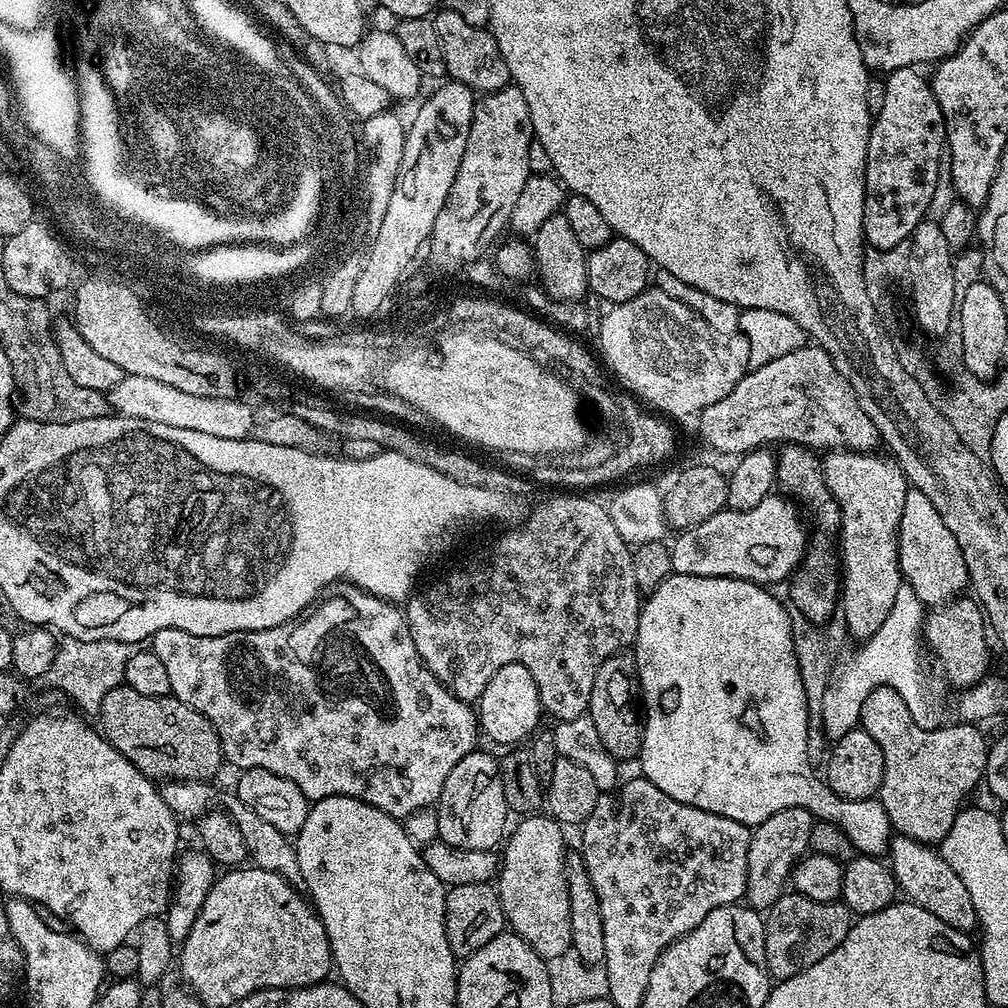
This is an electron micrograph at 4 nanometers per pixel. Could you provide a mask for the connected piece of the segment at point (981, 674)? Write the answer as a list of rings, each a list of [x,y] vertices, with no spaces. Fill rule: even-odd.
[[[969,598],[949,600],[946,604],[933,607],[925,615],[922,629],[922,640],[932,647],[934,655],[940,659],[940,668],[944,676],[960,690],[967,689],[989,675],[988,668],[988,636],[986,617],[977,601]],[[984,628],[985,632],[984,633]],[[988,635],[988,636],[987,636]]]

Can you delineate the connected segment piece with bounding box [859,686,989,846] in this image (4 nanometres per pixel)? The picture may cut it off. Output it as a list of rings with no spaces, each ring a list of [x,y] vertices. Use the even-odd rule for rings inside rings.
[[[878,686],[870,690],[866,702],[862,702],[859,727],[863,728],[878,746],[882,746],[884,769],[878,799],[890,818],[893,829],[901,836],[909,836],[923,844],[939,845],[946,838],[954,818],[965,803],[964,795],[972,792],[984,778],[984,767],[988,757],[989,741],[979,732],[976,724],[948,722],[939,728],[923,728],[914,722],[902,694],[890,686]]]

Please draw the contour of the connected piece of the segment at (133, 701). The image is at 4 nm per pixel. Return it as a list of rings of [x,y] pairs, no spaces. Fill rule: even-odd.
[[[119,686],[102,700],[99,731],[126,759],[153,782],[170,780],[211,781],[225,763],[224,751],[214,726],[198,710],[176,696],[150,698],[138,690]]]

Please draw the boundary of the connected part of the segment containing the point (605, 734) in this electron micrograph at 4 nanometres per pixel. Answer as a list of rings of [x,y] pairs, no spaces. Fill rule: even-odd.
[[[621,650],[606,662],[602,662],[598,670],[598,678],[594,678],[594,690],[590,690],[590,702],[586,715],[593,720],[597,728],[599,747],[604,748],[613,761],[635,761],[640,755],[642,739],[642,712],[638,707],[640,695],[638,666],[635,655],[631,651]]]

